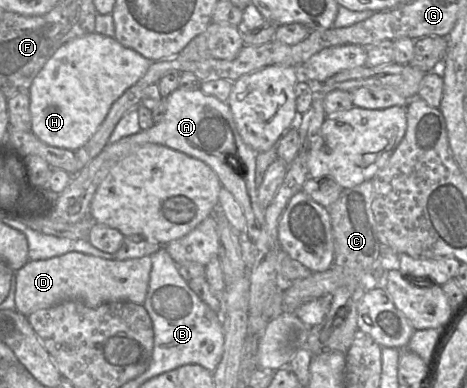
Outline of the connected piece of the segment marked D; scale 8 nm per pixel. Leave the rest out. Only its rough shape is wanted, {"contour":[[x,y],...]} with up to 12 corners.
{"contour":[[72,251],[16,272],[16,311],[143,304],[151,256]]}

